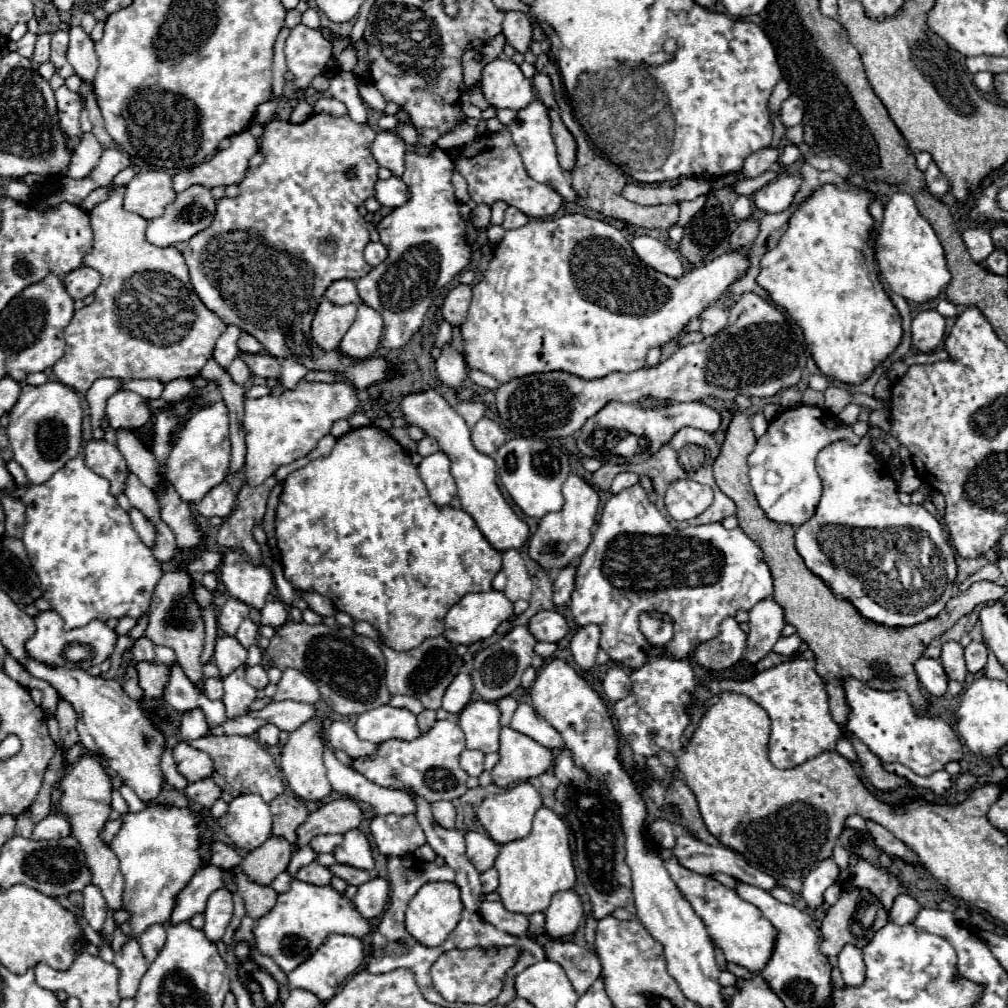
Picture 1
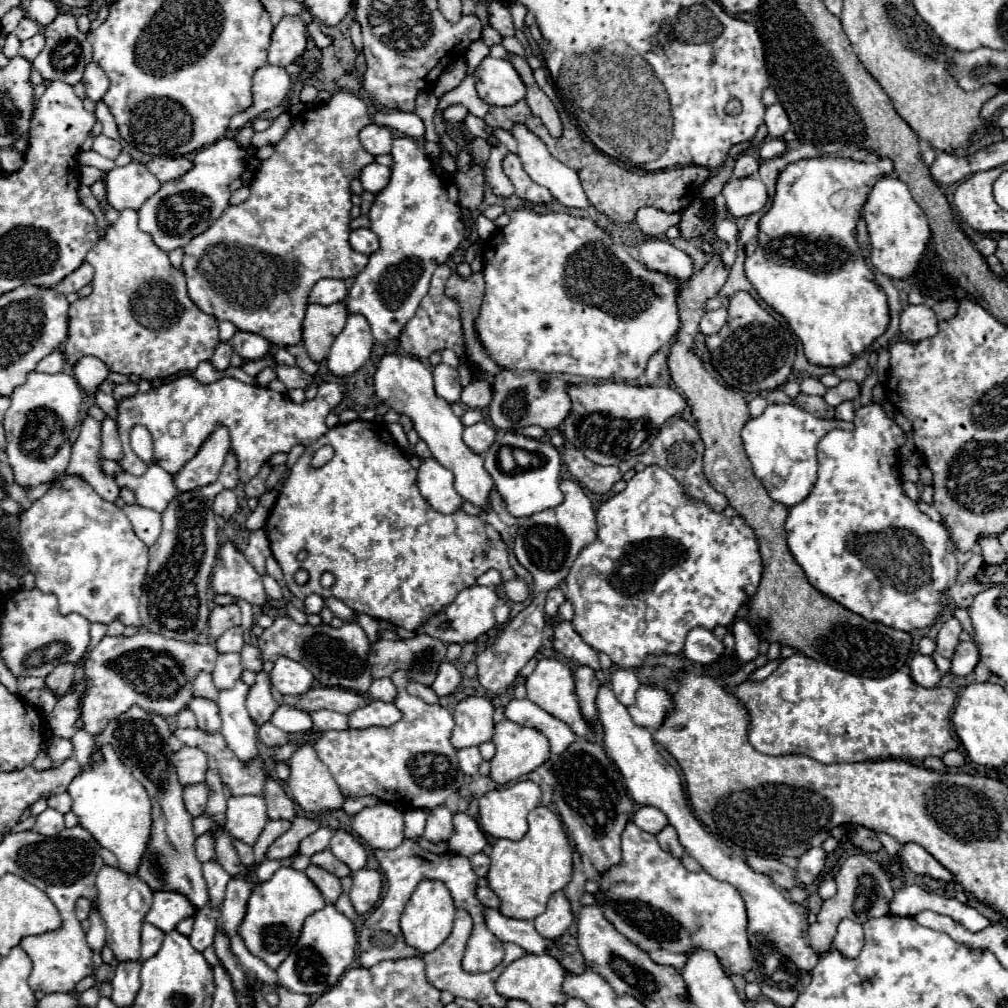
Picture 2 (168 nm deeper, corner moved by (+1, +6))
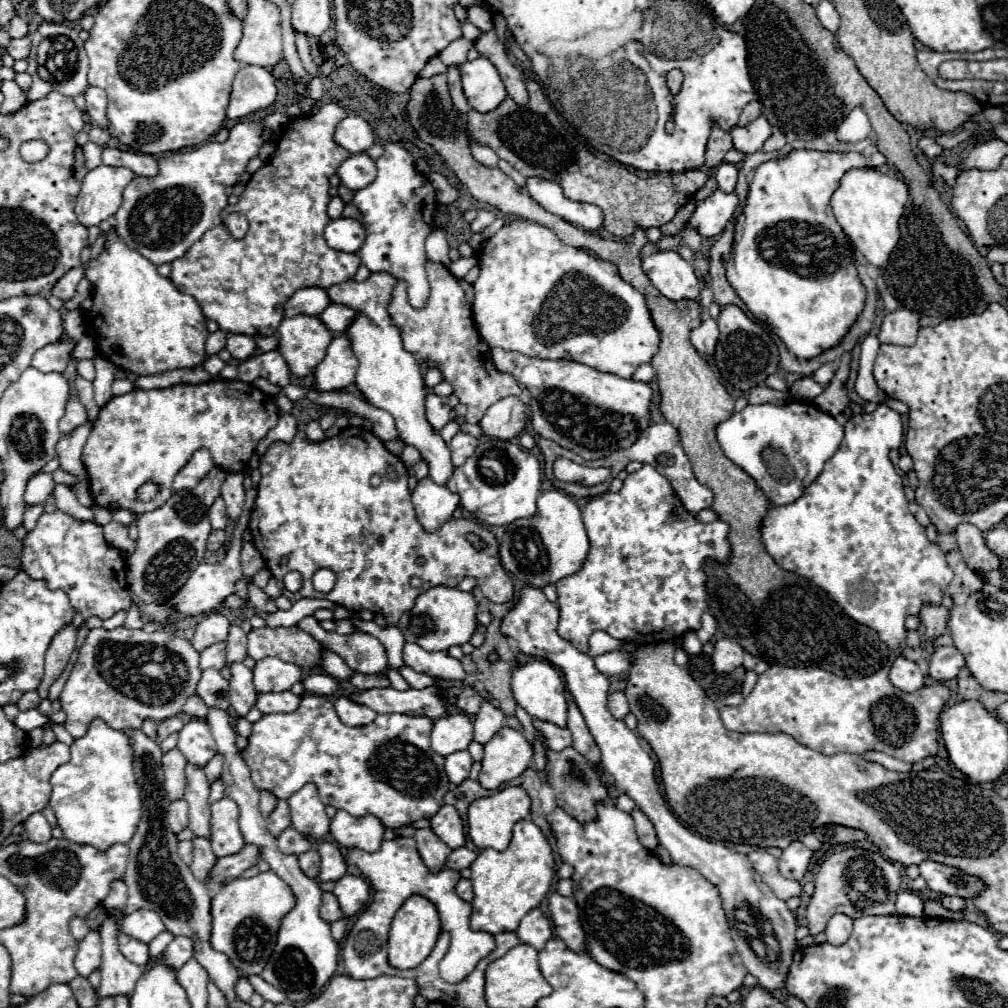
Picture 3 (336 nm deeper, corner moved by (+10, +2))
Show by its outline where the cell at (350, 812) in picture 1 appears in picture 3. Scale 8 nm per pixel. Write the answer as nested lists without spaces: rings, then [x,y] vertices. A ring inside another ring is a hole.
[[[244,845],[244,849],[236,855],[218,857],[214,867],[208,873],[208,881],[214,885],[220,885],[222,881],[240,877],[248,867],[258,863],[258,847],[256,845]]]

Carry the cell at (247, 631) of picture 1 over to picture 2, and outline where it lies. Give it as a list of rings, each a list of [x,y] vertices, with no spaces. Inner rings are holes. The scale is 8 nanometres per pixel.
[[[231,627],[227,629],[219,639],[217,639],[217,651],[219,653],[229,653],[229,651],[241,651],[245,641],[243,641],[243,627]]]

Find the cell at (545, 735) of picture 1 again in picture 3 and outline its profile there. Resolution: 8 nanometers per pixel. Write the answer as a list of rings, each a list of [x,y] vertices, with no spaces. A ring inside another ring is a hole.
[[[534,719],[534,729],[540,729],[546,737],[546,745],[554,751],[562,751],[564,747],[570,747],[572,745],[572,735],[568,733],[568,729],[564,727],[558,727],[558,725],[552,725],[552,723],[546,723],[546,721],[538,721]]]

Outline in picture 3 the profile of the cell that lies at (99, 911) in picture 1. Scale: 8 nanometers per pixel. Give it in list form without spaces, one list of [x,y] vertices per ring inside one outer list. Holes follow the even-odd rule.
[[[90,931],[82,941],[80,941],[80,951],[76,955],[74,967],[78,975],[88,977],[92,971],[96,971],[102,965],[102,941],[98,931]]]

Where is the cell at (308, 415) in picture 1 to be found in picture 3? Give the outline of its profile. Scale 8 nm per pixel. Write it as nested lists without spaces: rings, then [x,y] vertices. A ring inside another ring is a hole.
[[[216,379],[216,381],[202,383],[202,385],[182,383],[182,385],[174,385],[168,389],[152,389],[152,391],[134,389],[126,395],[112,397],[110,401],[106,401],[106,405],[100,407],[96,421],[92,423],[90,437],[82,451],[82,463],[90,477],[90,491],[92,491],[94,503],[110,511],[128,509],[138,517],[148,511],[154,511],[168,501],[168,497],[172,495],[172,487],[170,487],[172,477],[188,463],[194,451],[204,447],[212,453],[220,469],[228,473],[242,471],[246,463],[250,461],[256,443],[266,435],[268,429],[276,425],[276,421],[278,421],[278,409],[276,409],[274,397],[238,379],[236,381]],[[146,481],[160,483],[160,491],[156,499],[150,503],[142,503],[136,499],[138,487]]]

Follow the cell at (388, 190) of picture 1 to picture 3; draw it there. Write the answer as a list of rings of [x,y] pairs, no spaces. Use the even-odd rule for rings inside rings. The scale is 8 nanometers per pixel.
[[[356,153],[356,155],[352,155],[352,157],[342,161],[342,165],[338,167],[336,175],[340,177],[340,181],[348,189],[358,191],[364,185],[370,185],[374,181],[376,165],[374,165],[374,161],[366,153]]]

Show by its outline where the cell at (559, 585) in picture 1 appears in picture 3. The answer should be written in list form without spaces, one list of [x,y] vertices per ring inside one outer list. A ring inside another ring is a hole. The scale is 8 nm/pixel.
[[[526,585],[524,589],[520,589],[520,599],[502,617],[500,631],[502,631],[504,637],[512,637],[518,643],[518,649],[522,653],[534,655],[534,657],[546,657],[546,661],[560,667],[560,671],[564,673],[566,689],[570,691],[574,703],[582,711],[582,715],[586,719],[586,725],[588,725],[594,741],[598,743],[598,747],[602,751],[602,767],[612,775],[616,785],[636,801],[638,809],[652,821],[652,825],[656,829],[656,835],[658,835],[658,841],[660,841],[662,847],[668,849],[672,861],[676,865],[688,865],[688,867],[696,869],[702,877],[706,877],[712,885],[716,885],[716,889],[720,893],[720,899],[722,899],[722,905],[724,905],[724,913],[730,921],[734,921],[734,909],[742,903],[748,903],[758,917],[764,917],[764,919],[772,921],[774,937],[778,939],[778,945],[780,945],[780,957],[776,959],[776,963],[768,963],[768,961],[760,959],[748,945],[744,945],[740,949],[740,955],[742,955],[742,961],[744,961],[744,967],[748,969],[748,973],[758,977],[760,987],[764,987],[768,991],[784,987],[788,965],[792,963],[792,955],[796,951],[796,937],[794,937],[796,919],[794,919],[794,913],[786,907],[786,901],[778,899],[772,893],[772,889],[768,889],[768,885],[762,881],[758,871],[750,865],[746,855],[728,849],[720,841],[708,841],[708,839],[700,837],[698,833],[684,827],[672,815],[672,811],[666,807],[666,803],[664,803],[664,799],[658,791],[658,783],[654,779],[654,767],[656,767],[654,761],[640,747],[636,733],[630,731],[624,725],[624,721],[620,721],[620,719],[616,719],[608,713],[608,705],[606,705],[608,685],[610,685],[608,677],[594,667],[594,659],[590,655],[580,653],[572,643],[564,641],[558,635],[556,623],[558,623],[556,603],[548,601],[546,595],[540,589],[534,589],[534,587]]]

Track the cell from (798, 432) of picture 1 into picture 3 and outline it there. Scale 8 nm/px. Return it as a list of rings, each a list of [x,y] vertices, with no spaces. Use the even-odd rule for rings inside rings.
[[[790,401],[786,405],[746,405],[742,411],[732,413],[716,427],[716,439],[738,467],[742,467],[764,491],[772,505],[786,505],[796,501],[804,489],[820,475],[824,463],[836,453],[844,437],[844,427],[828,413],[816,409],[814,403]],[[764,457],[788,457],[780,477],[770,473]]]

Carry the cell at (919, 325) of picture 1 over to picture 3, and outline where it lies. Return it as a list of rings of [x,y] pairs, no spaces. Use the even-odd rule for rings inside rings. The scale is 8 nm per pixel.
[[[896,309],[886,313],[878,339],[880,343],[894,343],[894,345],[914,345],[918,335],[918,315],[908,309]]]

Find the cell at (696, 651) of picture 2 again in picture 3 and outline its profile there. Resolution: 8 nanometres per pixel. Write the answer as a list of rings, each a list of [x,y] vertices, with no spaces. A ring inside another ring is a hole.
[[[686,633],[686,639],[684,639],[684,649],[688,655],[698,655],[702,651],[702,643],[700,639],[696,637],[696,633]]]

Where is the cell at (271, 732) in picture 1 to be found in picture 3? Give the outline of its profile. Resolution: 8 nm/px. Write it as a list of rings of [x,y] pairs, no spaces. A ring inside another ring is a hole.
[[[228,663],[230,669],[230,705],[236,715],[244,717],[256,703],[258,691],[252,683],[252,671],[244,663]]]

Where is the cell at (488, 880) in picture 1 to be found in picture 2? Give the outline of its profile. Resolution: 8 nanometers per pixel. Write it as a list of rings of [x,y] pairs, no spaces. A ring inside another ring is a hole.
[[[475,853],[471,859],[471,865],[473,865],[473,871],[477,877],[485,877],[485,873],[489,871],[489,855],[487,853]]]

